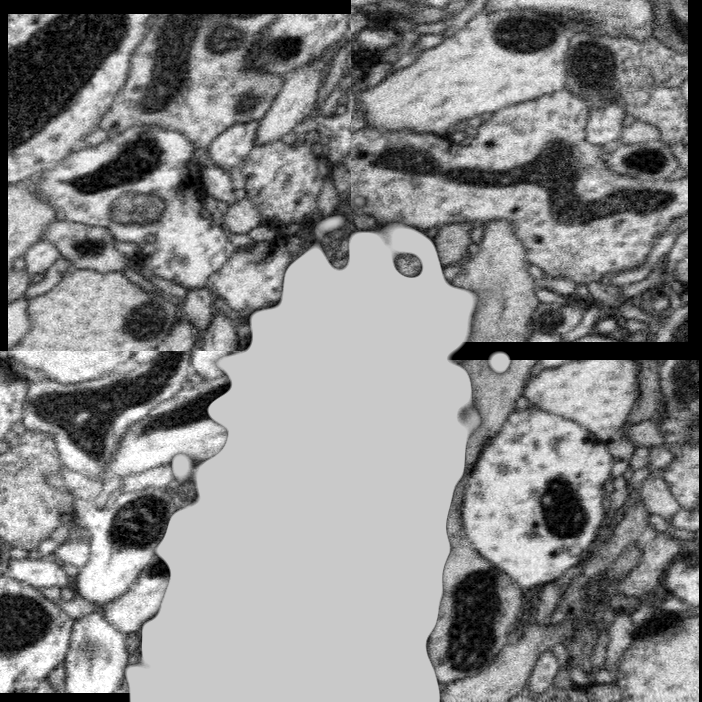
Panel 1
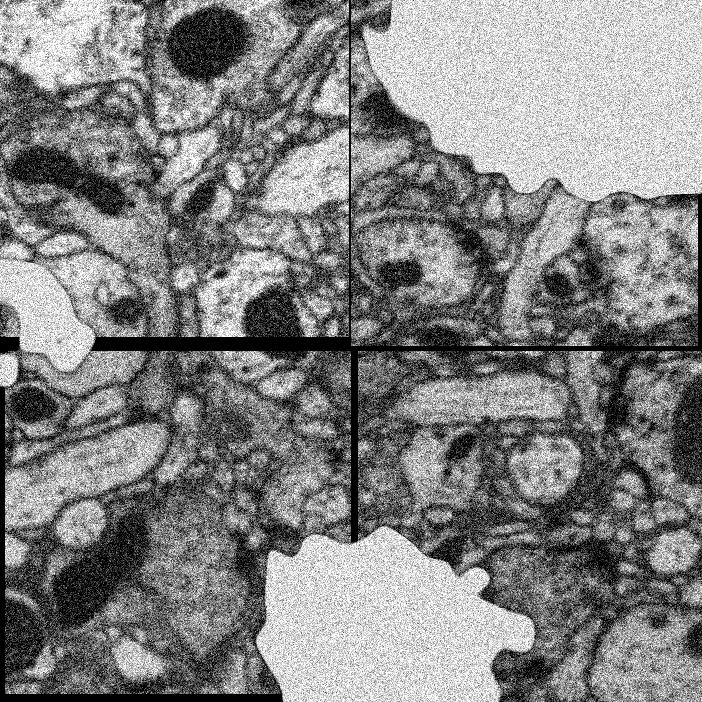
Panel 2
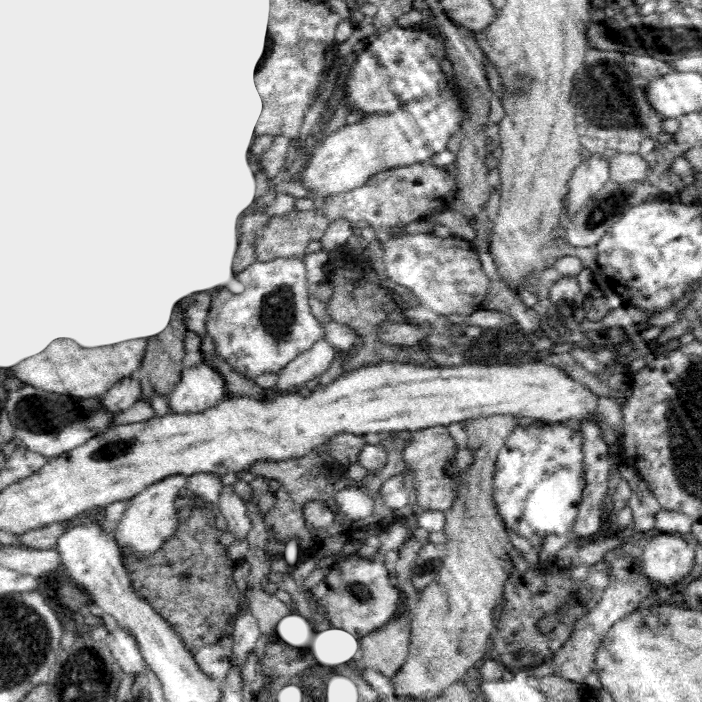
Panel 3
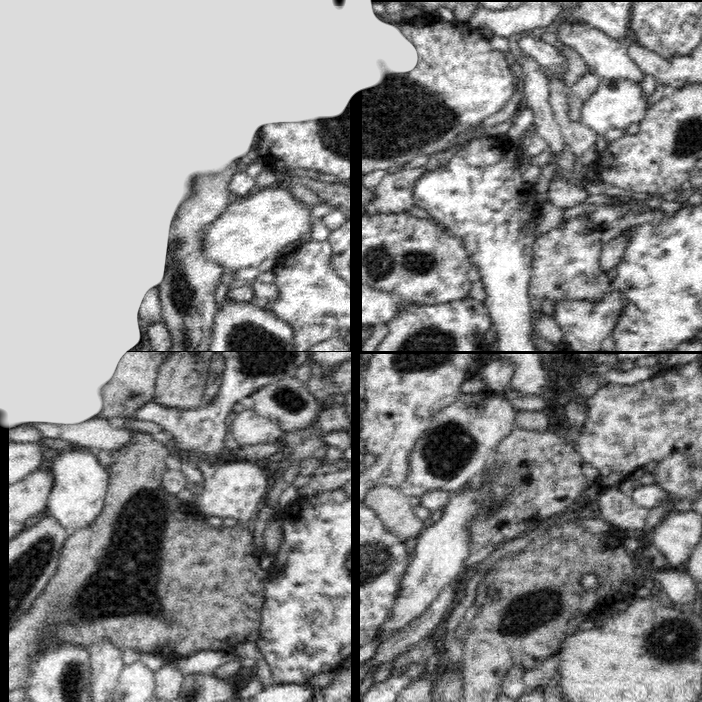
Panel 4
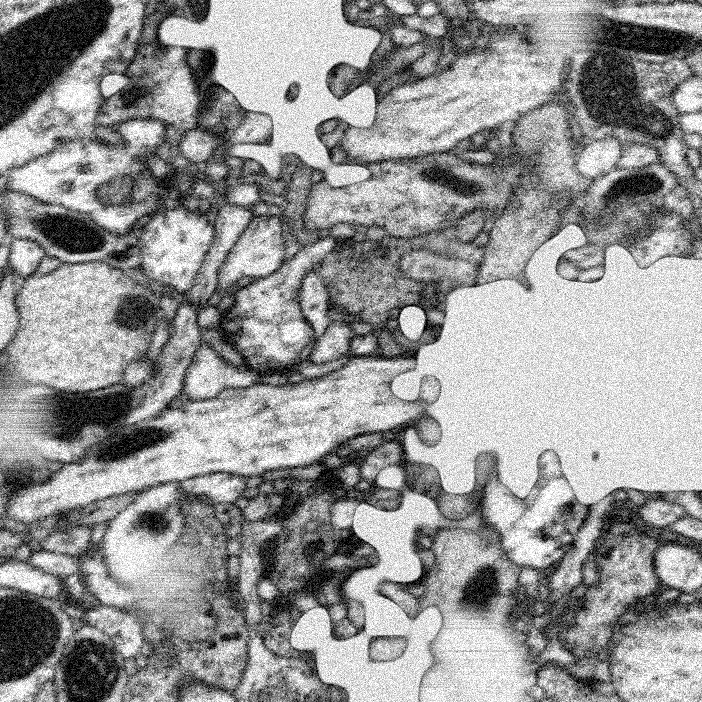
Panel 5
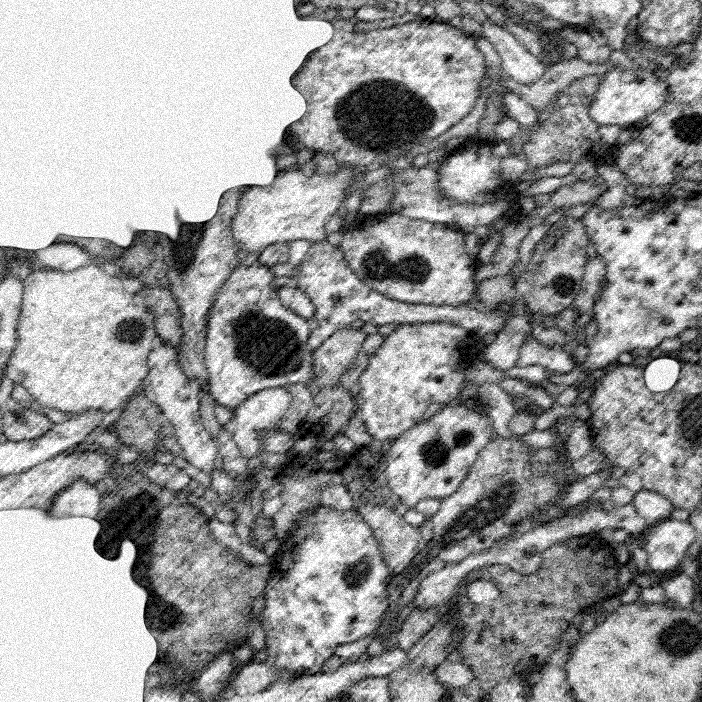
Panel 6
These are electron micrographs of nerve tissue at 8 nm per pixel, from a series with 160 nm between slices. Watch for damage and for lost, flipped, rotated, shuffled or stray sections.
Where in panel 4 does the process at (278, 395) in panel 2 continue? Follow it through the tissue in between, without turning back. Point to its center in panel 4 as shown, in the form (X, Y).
(249, 429)

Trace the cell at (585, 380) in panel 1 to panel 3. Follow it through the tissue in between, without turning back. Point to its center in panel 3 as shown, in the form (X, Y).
(115, 466)

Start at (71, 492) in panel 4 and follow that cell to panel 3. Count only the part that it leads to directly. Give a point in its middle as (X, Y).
(91, 557)

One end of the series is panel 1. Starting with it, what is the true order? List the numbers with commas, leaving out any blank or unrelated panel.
1, 5, 3, 2, 6, 4

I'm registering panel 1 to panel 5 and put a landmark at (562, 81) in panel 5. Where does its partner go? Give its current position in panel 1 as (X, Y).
(548, 71)

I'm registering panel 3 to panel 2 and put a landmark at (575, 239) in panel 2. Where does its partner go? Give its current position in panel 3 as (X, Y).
(579, 245)

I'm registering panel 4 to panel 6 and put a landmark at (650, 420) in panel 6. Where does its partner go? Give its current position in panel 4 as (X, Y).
(659, 423)

